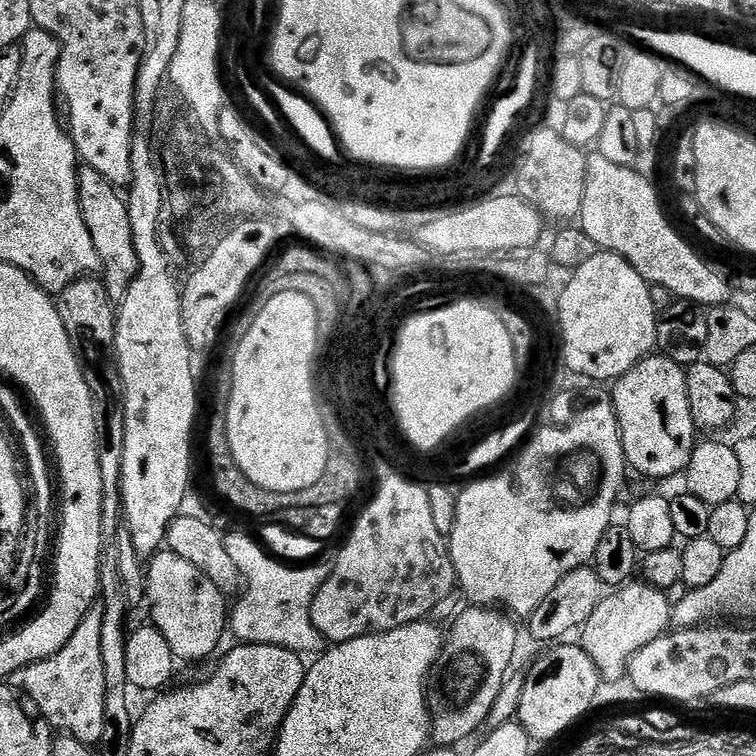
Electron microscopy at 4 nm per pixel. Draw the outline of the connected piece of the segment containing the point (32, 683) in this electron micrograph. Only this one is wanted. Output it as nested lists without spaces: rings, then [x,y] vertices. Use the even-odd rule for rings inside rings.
[[[94,606],[82,618],[78,630],[74,630],[74,638],[58,650],[50,658],[42,662],[34,662],[22,673],[24,688],[32,699],[32,704],[41,712],[43,723],[57,733],[78,738],[78,742],[89,746],[99,745],[102,738],[102,725],[106,722],[106,677],[102,664],[101,639],[102,639],[103,610],[100,606]]]

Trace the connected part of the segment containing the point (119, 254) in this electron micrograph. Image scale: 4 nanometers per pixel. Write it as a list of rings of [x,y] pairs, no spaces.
[[[87,166],[78,172],[78,190],[80,191],[80,209],[86,222],[86,230],[90,230],[90,238],[94,238],[94,250],[98,250],[100,259],[99,275],[113,302],[123,300],[130,290],[134,278],[138,274],[138,254],[134,250],[134,230],[130,230],[130,214],[128,201],[120,196],[117,189],[98,174],[98,170]]]

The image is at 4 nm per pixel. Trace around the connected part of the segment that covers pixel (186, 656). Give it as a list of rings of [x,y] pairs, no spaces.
[[[161,550],[147,561],[146,564],[146,593],[148,592],[148,604],[152,607],[151,623],[162,634],[162,638],[166,638],[166,643],[170,646],[170,650],[176,655],[177,661],[184,662],[184,660],[204,660],[207,656],[212,656],[216,652],[216,647],[220,644],[220,639],[223,638],[224,632],[226,636],[226,629],[230,624],[230,604],[229,601],[224,601],[225,593],[214,582],[210,582],[210,578],[206,578],[195,566],[190,562],[186,562],[186,558],[178,558],[178,554]]]

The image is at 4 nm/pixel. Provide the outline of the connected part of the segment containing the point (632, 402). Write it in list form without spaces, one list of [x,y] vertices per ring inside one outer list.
[[[659,354],[647,356],[611,385],[610,395],[620,427],[622,450],[633,473],[652,480],[668,480],[688,469],[698,443],[698,429],[690,414],[686,372],[681,365]]]

